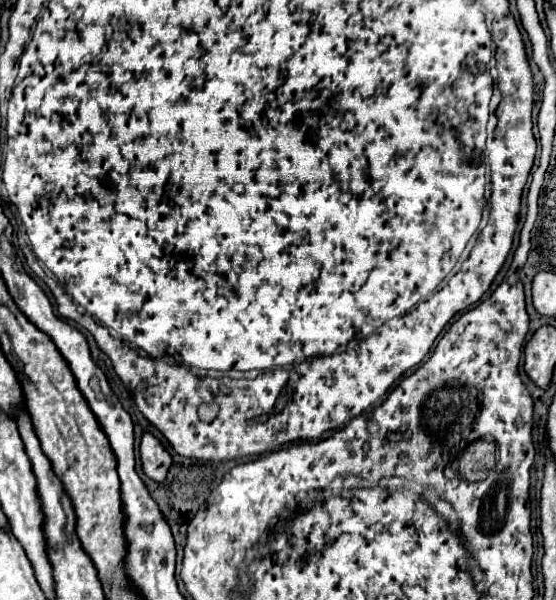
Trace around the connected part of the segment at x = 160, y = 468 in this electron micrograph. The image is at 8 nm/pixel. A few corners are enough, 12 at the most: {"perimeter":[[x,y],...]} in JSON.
{"perimeter":[[145,432],[139,454],[143,472],[163,482],[173,462],[167,448]]}

